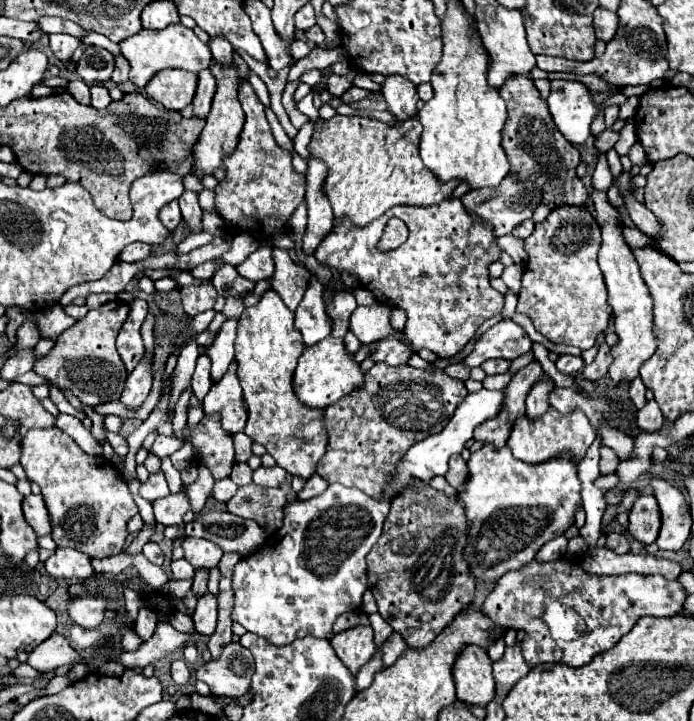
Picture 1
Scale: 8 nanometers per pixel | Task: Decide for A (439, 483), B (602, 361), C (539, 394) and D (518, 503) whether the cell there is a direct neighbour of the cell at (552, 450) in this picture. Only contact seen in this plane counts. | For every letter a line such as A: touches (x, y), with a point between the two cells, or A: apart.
A: apart
B: apart
C: touches (537, 417)
D: touches (540, 462)

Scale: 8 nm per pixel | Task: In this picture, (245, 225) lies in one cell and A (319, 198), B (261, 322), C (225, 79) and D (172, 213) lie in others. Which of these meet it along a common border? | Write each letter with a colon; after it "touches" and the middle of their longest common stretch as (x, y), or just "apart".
A: touches (305, 187)
B: apart
C: touches (243, 123)
D: apart

